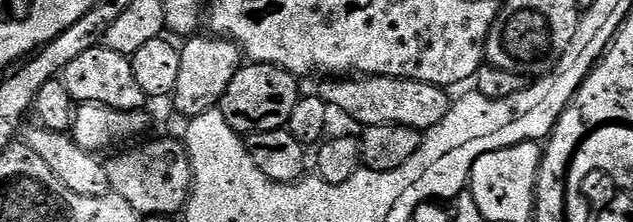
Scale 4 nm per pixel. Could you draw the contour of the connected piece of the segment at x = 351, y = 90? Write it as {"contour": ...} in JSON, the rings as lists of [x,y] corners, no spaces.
{"contour":[[[350,75],[345,79],[326,79],[317,96],[321,97],[331,110],[351,117],[358,127],[368,125],[404,125],[419,131],[436,127],[444,115],[448,115],[452,104],[447,90],[440,85],[400,79],[399,77],[367,77],[365,75]]]}

